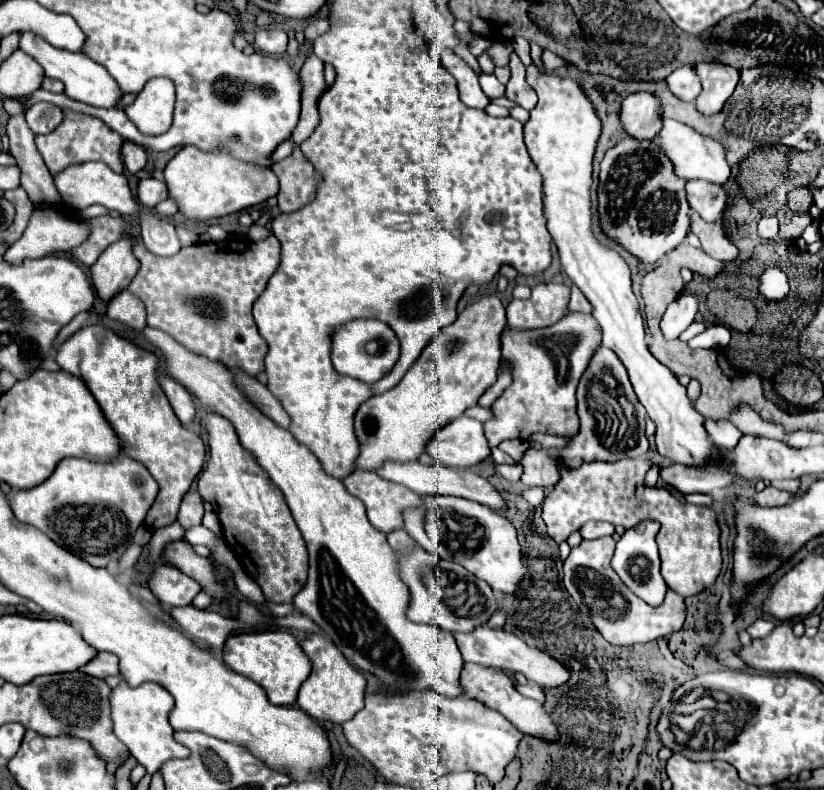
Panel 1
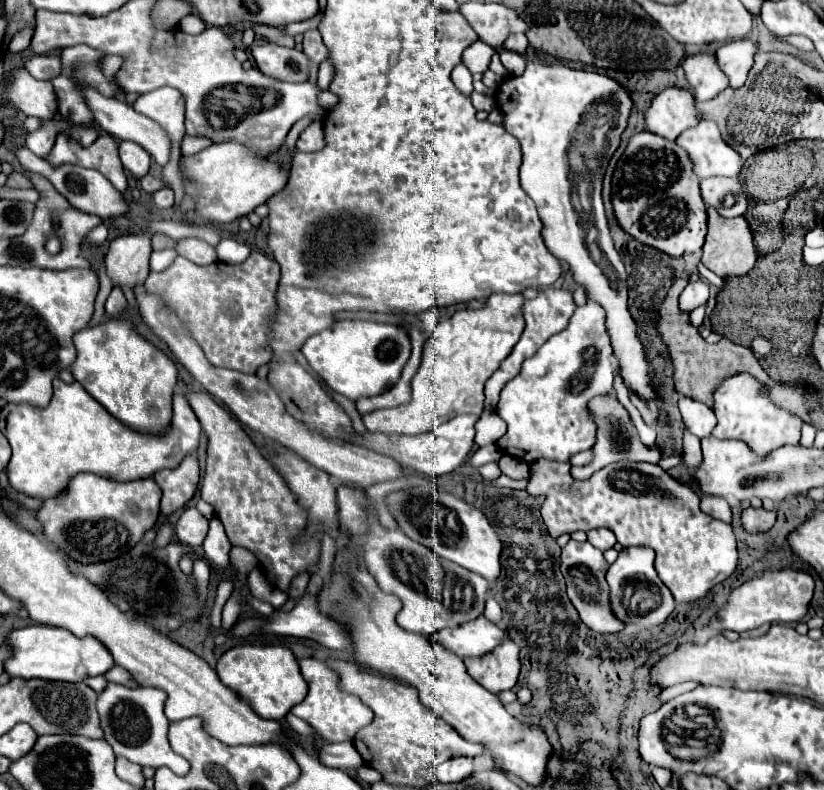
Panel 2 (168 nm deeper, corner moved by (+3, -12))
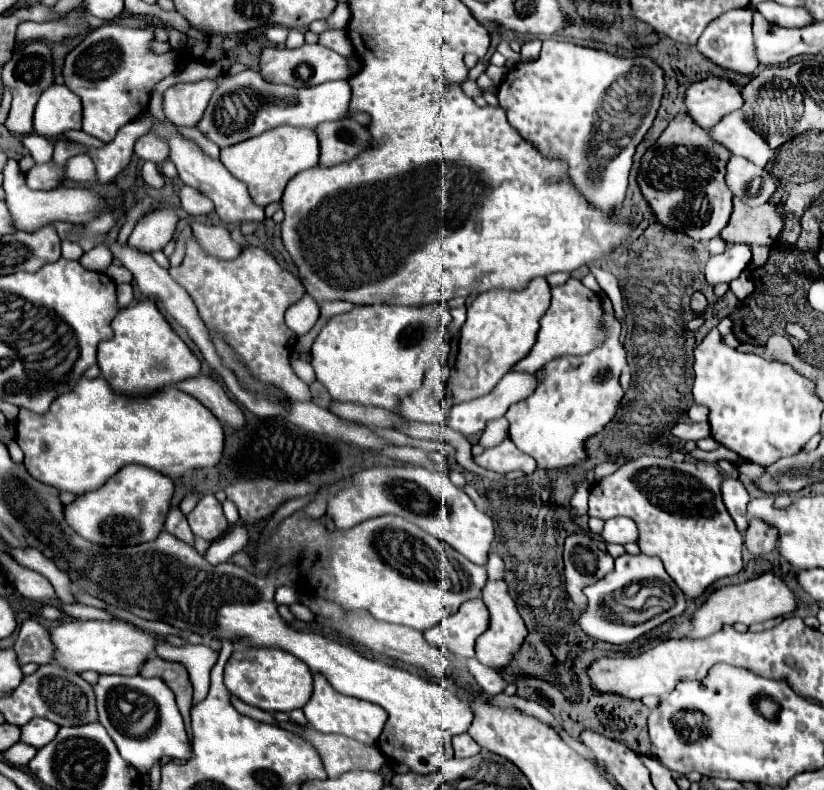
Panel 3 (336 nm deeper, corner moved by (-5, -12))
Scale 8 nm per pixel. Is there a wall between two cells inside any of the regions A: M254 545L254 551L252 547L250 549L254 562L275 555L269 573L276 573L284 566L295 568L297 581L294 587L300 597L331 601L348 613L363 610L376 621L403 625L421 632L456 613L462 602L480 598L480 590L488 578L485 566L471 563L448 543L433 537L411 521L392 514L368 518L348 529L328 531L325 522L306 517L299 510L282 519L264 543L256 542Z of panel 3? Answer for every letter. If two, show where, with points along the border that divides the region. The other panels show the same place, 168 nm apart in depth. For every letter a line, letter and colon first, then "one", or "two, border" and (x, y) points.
A: one

